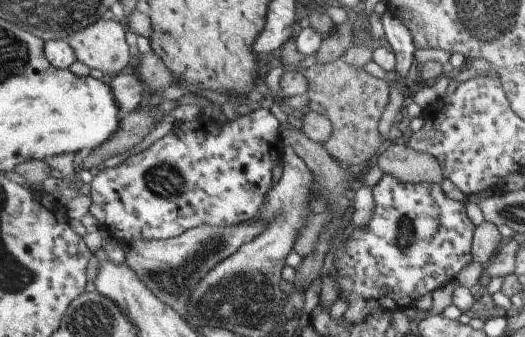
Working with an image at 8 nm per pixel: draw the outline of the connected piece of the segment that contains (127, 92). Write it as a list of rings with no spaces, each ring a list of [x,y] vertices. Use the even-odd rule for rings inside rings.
[[[122,73],[107,79],[111,85],[119,107],[127,112],[136,110],[140,106],[141,95],[148,88],[146,83],[138,77],[138,73]]]

